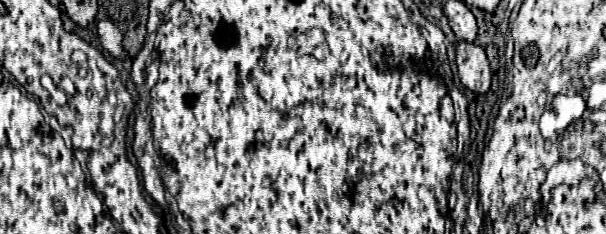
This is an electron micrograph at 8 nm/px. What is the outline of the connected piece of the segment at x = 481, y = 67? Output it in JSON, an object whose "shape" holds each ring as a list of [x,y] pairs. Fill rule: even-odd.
{"shape":[[[460,42],[456,48],[456,64],[458,64],[460,80],[468,90],[476,94],[488,92],[492,72],[490,72],[490,64],[482,46]]]}

